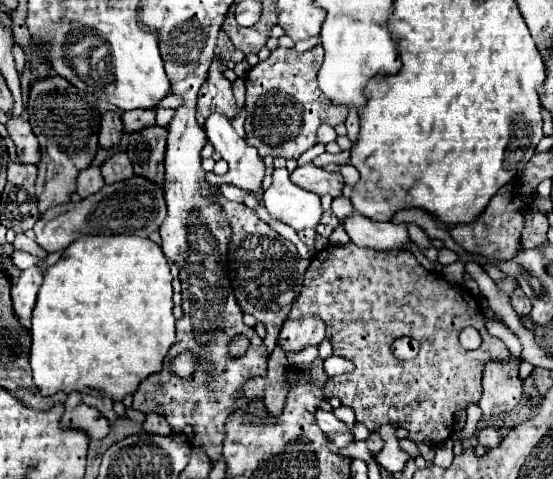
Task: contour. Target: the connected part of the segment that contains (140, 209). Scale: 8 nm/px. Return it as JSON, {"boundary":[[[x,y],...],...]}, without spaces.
{"boundary":[[[131,177],[123,183],[105,185],[101,191],[89,195],[87,199],[67,205],[51,207],[33,227],[35,243],[43,247],[47,253],[55,253],[67,249],[69,243],[77,241],[83,235],[137,235],[149,237],[149,233],[157,231],[167,217],[163,189],[151,183],[145,177]]]}

